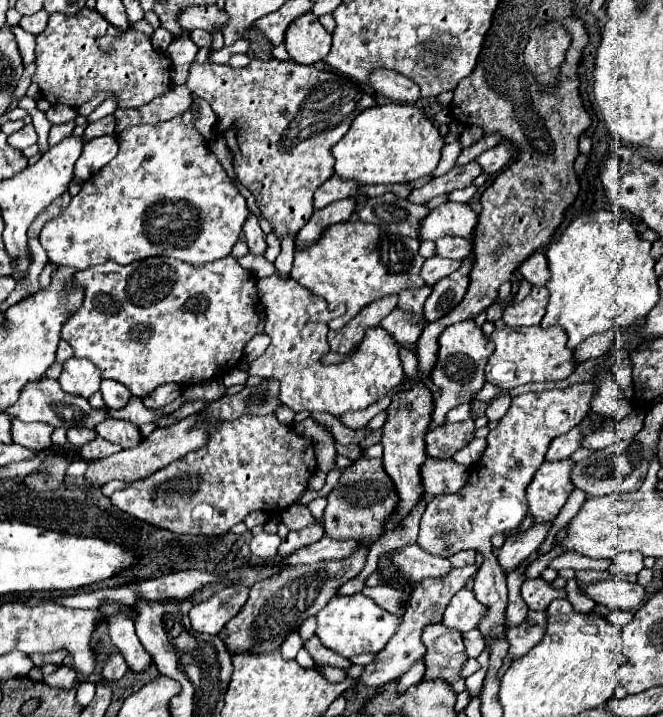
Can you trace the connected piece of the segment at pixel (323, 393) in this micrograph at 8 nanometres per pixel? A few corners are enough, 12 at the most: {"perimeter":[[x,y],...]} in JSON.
{"perimeter":[[257,279],[275,377],[295,413],[367,409],[405,379],[395,339],[369,329],[321,365],[333,318],[295,279]]}

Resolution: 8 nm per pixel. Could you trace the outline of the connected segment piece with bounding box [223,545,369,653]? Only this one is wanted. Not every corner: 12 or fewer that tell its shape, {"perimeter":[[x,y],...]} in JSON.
{"perimeter":[[345,561],[283,569],[225,627],[231,653],[267,653],[359,575]]}

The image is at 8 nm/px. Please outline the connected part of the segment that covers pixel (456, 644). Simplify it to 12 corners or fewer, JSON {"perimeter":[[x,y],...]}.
{"perimeter":[[435,623],[423,629],[425,679],[465,689],[461,633]]}

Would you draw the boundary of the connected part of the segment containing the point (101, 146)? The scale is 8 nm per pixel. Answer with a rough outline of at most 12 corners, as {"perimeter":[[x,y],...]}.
{"perimeter":[[115,135],[85,143],[74,179],[84,183],[119,151]]}

